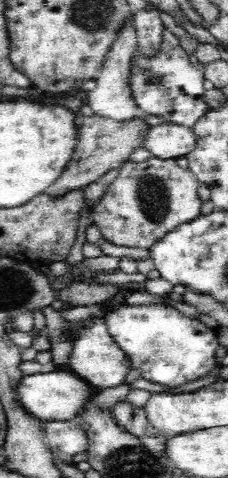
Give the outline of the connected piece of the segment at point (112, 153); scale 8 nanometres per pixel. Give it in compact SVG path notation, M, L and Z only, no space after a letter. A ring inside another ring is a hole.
M79 113L75 119L76 143L72 149L72 157L68 159L59 177L44 191L49 196L59 197L97 181L107 171L129 161L135 149L143 147L144 133L149 127L150 125L143 120L142 114L133 117L132 120L118 122L97 114L84 117Z

